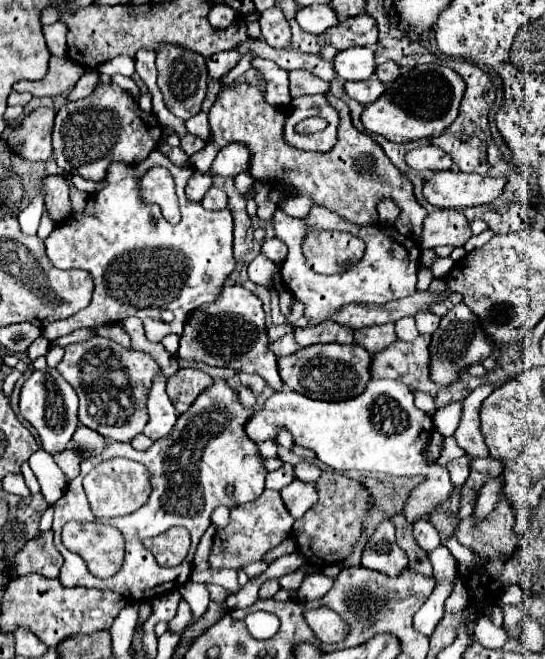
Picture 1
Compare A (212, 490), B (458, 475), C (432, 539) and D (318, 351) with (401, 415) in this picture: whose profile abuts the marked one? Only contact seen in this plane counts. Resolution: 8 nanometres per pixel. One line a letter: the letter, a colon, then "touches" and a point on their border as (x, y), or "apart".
A: touches (245, 430)
B: touches (449, 475)
C: touches (419, 520)
D: touches (325, 400)

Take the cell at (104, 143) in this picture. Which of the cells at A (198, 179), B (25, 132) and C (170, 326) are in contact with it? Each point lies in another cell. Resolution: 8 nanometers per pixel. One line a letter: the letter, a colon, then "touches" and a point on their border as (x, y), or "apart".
A: apart
B: touches (52, 134)
C: touches (129, 163)

